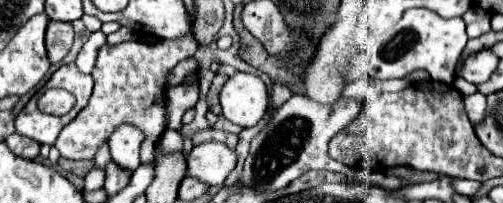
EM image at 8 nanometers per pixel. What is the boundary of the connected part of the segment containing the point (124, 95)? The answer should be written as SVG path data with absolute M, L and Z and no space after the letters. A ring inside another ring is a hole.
M191 32L177 38L177 40L161 40L157 44L147 44L147 42L137 42L137 40L135 42L123 42L117 46L105 44L99 50L99 56L97 56L97 62L95 62L95 68L91 74L95 80L95 88L93 88L93 96L91 96L89 104L77 114L75 120L71 120L61 130L61 134L55 142L61 156L69 158L69 160L91 160L95 156L97 148L111 136L111 132L119 124L129 122L129 124L135 124L145 134L145 140L141 144L141 164L151 164L151 160L155 158L153 156L155 144L161 138L161 134L165 132L165 88L163 88L163 80L169 74L169 70L175 68L177 62L191 58L197 52L197 48L199 48L199 44Z

